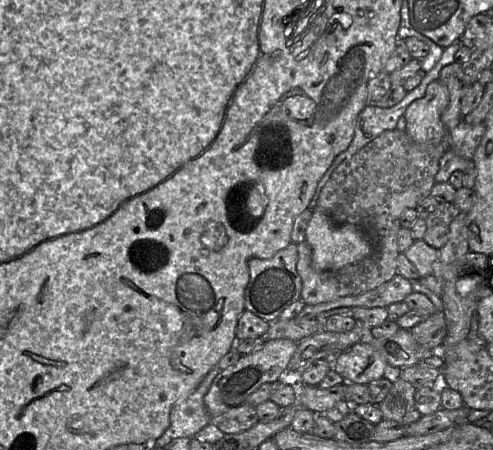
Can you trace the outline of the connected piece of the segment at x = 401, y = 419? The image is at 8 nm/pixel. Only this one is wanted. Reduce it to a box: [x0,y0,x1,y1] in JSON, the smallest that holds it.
[378,378,421,426]

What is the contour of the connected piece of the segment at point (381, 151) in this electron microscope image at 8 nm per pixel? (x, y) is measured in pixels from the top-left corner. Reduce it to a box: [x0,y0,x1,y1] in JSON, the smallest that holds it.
[297,62,473,305]

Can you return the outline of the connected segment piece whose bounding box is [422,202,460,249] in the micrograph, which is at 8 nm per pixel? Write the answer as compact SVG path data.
M440 202L425 219L427 229L422 240L433 248L443 247L448 239L450 224L459 213L453 202Z

